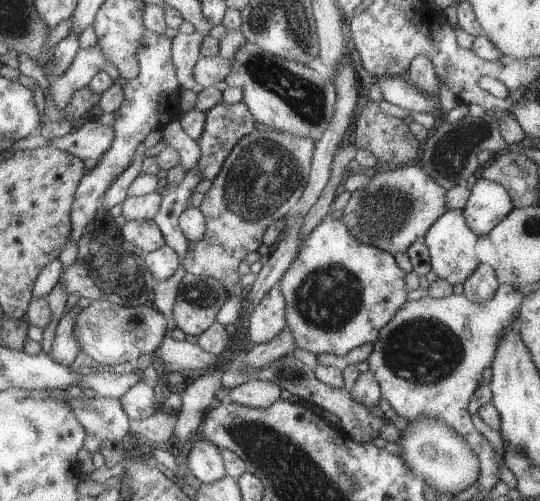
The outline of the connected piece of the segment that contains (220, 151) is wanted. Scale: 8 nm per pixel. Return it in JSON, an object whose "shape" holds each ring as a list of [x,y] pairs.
{"shape":[[[222,101],[218,102],[205,113],[205,125],[201,136],[197,139],[200,150],[197,168],[200,170],[202,179],[211,181],[216,177],[216,173],[220,171],[220,167],[226,159],[226,155],[230,153],[230,149],[234,144],[242,139],[248,133],[254,131],[254,122],[256,122],[244,102],[240,101],[234,104],[226,104]]]}

